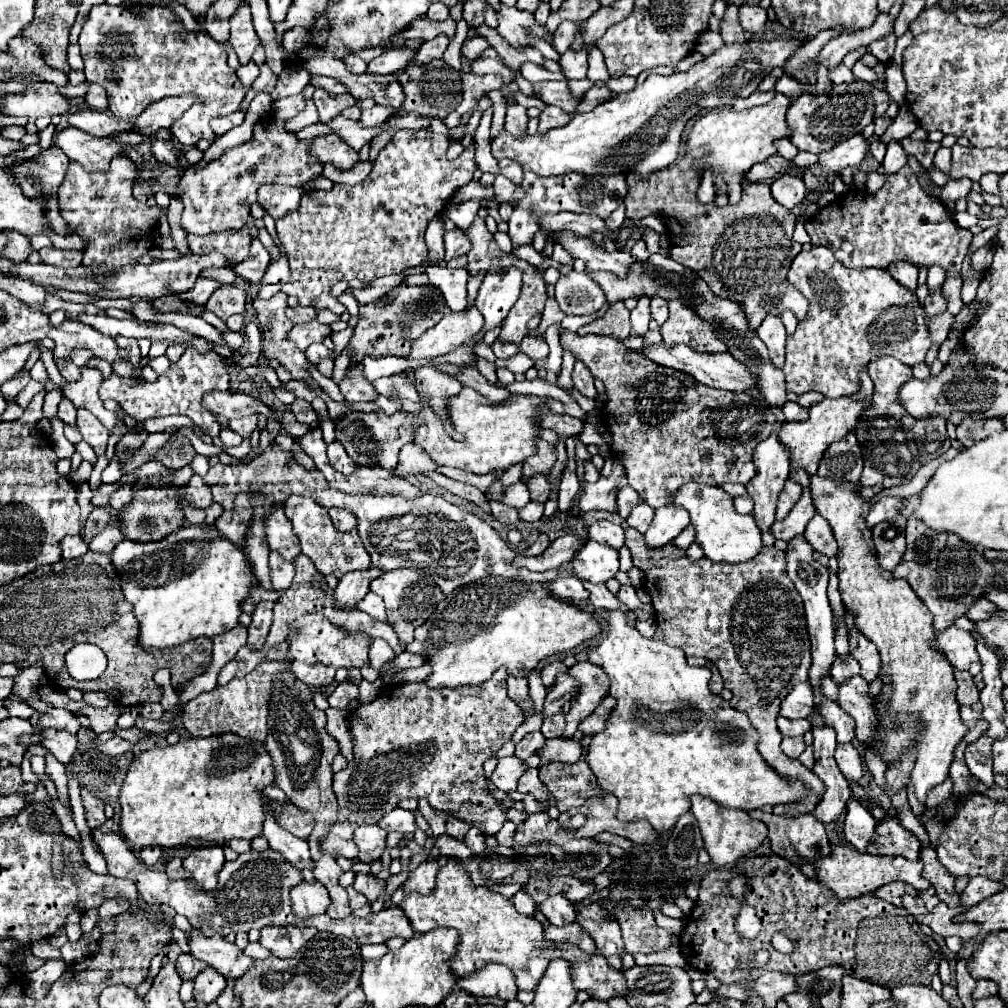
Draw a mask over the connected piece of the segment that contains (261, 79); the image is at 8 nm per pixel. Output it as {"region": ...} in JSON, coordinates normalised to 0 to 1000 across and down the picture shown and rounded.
{"region":[[[261,63],[257,69],[259,69],[259,71],[257,71],[255,79],[251,81],[251,87],[253,87],[253,89],[259,89],[259,91],[269,91],[269,89],[273,87],[273,73],[271,73],[263,63]]]}

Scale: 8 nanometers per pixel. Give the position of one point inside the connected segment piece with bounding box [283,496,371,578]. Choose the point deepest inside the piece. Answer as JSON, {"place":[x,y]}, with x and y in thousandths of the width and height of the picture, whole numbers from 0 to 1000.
{"place":[329,548]}

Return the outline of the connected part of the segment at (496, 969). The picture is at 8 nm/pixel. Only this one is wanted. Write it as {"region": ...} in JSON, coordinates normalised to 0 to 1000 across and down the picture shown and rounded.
{"region":[[[485,956],[476,963],[469,964],[453,972],[453,978],[467,988],[511,992],[513,976],[509,964],[501,957]]]}

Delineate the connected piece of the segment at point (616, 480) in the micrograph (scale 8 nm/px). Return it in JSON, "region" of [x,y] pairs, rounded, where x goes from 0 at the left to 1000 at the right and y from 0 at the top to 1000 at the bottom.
{"region":[[[604,452],[602,460],[596,466],[596,472],[590,480],[580,478],[580,488],[574,496],[574,506],[602,506],[612,508],[612,488],[622,480],[620,464],[612,452]]]}

